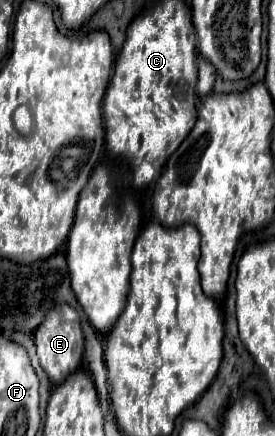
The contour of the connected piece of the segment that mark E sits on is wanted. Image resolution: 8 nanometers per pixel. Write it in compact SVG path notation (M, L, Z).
M69 305L55 307L45 317L45 323L41 323L41 327L33 333L33 339L35 339L39 363L41 363L43 371L47 373L51 385L61 385L71 373L75 373L81 367L83 331L81 331L81 325L79 325L79 319L77 319L77 311L73 307L69 307Z

